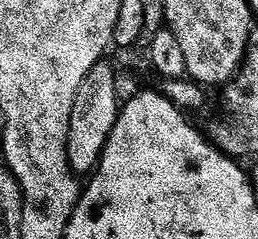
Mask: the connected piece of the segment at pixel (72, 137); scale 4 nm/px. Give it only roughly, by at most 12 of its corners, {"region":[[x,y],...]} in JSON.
{"region":[[103,59],[83,79],[67,159],[92,174],[122,106],[118,70]]}

